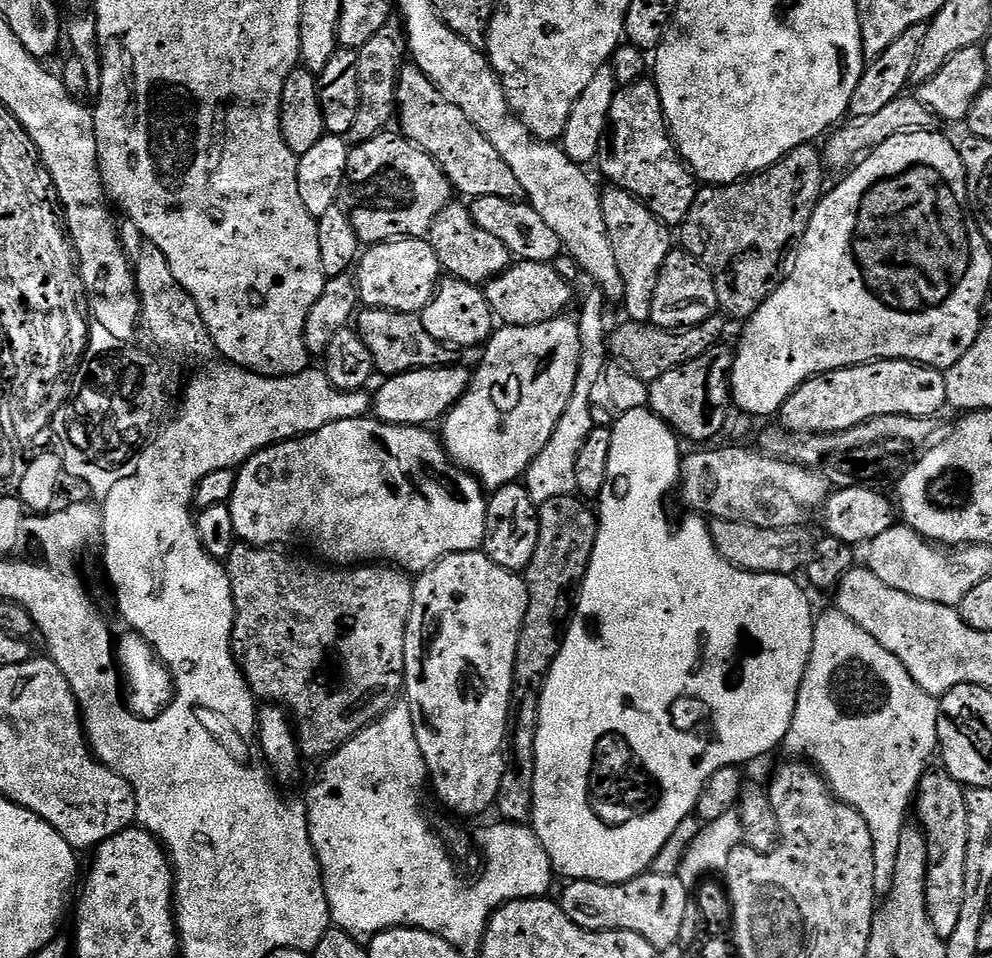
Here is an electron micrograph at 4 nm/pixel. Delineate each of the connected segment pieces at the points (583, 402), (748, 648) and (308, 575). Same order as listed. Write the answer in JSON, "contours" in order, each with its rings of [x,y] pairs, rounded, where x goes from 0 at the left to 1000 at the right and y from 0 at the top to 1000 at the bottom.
{"contours":[[[[593,299],[589,305],[589,319],[583,329],[585,340],[585,385],[583,395],[579,403],[579,411],[571,424],[571,432],[563,436],[563,445],[558,453],[554,453],[554,461],[546,466],[546,474],[536,480],[532,492],[526,498],[526,504],[532,510],[534,520],[540,527],[554,524],[554,520],[564,518],[575,518],[581,514],[579,503],[579,486],[583,483],[583,474],[587,470],[587,465],[591,462],[591,457],[595,457],[598,449],[596,436],[596,413],[600,407],[600,400],[611,385],[609,370],[613,367],[614,343],[609,343],[609,317],[611,310],[607,302],[603,299]]],[[[652,425],[637,427],[628,432],[616,448],[615,482],[611,482],[611,503],[603,519],[605,530],[599,578],[569,657],[565,682],[544,725],[540,759],[540,811],[536,826],[534,862],[551,887],[557,907],[561,911],[570,910],[574,920],[602,919],[608,923],[626,923],[656,907],[663,896],[663,887],[675,879],[679,866],[683,866],[686,858],[701,849],[702,838],[712,816],[720,812],[724,804],[751,800],[757,793],[789,778],[800,749],[808,708],[817,691],[823,649],[814,620],[801,610],[798,601],[749,597],[732,587],[720,570],[715,544],[709,538],[691,538],[691,543],[681,552],[677,552],[673,534],[669,531],[669,521],[676,514],[678,517],[685,503],[688,471],[682,452]]],[[[240,566],[232,574],[228,592],[232,603],[232,616],[236,624],[236,658],[234,659],[234,681],[242,694],[254,724],[259,732],[281,737],[292,744],[292,751],[298,761],[298,772],[307,790],[334,789],[347,778],[354,768],[359,768],[370,756],[383,751],[396,735],[404,730],[407,721],[407,680],[409,678],[409,653],[413,645],[415,632],[416,602],[398,591],[328,591],[326,588],[314,589],[310,585],[301,585],[298,580],[289,580],[289,575],[277,571],[259,572],[256,568]]]]}

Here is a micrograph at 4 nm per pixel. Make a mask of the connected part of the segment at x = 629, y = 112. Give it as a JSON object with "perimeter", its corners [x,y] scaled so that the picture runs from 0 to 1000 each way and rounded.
{"perimeter":[[[656,82],[622,91],[613,120],[611,149],[603,164],[604,171],[613,190],[647,209],[669,234],[689,234],[692,223],[696,223],[696,215],[700,215],[704,189],[677,148],[665,99]]]}

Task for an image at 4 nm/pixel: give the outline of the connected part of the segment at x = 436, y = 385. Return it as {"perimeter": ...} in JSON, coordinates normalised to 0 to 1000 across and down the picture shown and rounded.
{"perimeter":[[[459,380],[418,384],[416,387],[390,394],[376,412],[376,431],[380,437],[395,444],[426,446],[434,444],[433,441],[441,442],[472,409],[475,389],[474,384]]]}

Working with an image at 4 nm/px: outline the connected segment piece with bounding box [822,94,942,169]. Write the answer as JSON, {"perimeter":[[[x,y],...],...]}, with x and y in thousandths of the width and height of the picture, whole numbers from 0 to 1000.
{"perimeter":[[[912,98],[901,102],[901,106],[896,106],[887,118],[879,120],[878,123],[858,124],[856,127],[848,128],[830,147],[829,166],[836,176],[851,174],[854,176],[856,173],[862,172],[865,165],[880,159],[885,152],[889,152],[889,148],[893,148],[897,144],[905,144],[905,140],[948,138],[949,134],[948,122],[943,121],[933,111],[929,111],[929,106],[924,104],[922,99]]]}

